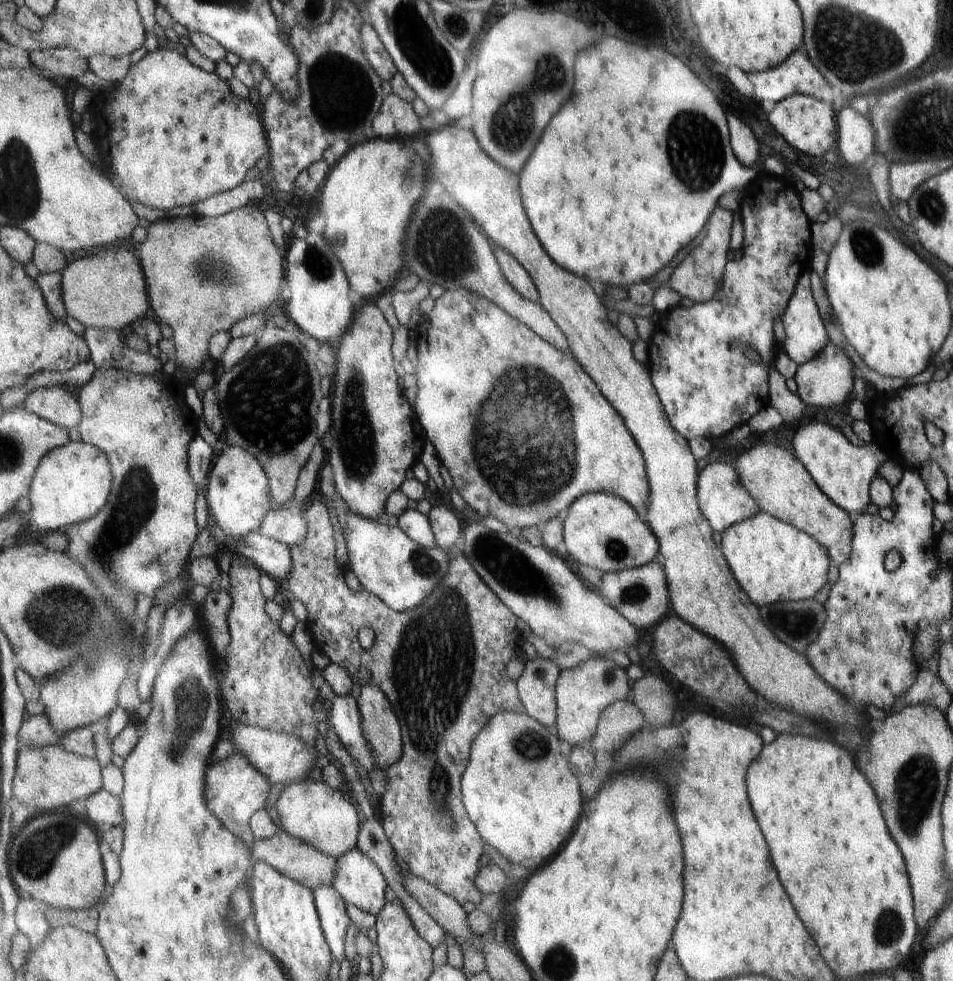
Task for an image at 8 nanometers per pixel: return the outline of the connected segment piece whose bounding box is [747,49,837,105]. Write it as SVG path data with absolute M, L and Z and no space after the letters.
M798 49L782 64L777 64L775 67L760 72L749 72L747 75L754 86L753 96L759 102L771 100L777 103L791 94L802 93L815 96L818 100L823 100L826 104L831 105L834 102L834 96L837 94L834 87L830 86L826 78L814 68L814 64L810 62L807 54Z

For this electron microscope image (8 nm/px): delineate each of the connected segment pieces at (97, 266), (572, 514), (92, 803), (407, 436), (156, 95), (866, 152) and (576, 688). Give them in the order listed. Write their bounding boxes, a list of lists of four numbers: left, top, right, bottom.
[[62,244,152,331],[564,493,661,573],[87,789,126,828],[327,303,429,522],[83,47,272,210],[836,106,874,164],[557,657,634,747]]

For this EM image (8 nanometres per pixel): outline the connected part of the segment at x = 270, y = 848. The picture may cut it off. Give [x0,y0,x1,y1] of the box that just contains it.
[254,829,339,891]

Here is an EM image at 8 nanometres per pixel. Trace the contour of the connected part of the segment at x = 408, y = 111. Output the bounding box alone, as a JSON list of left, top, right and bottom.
[381,92,423,136]

